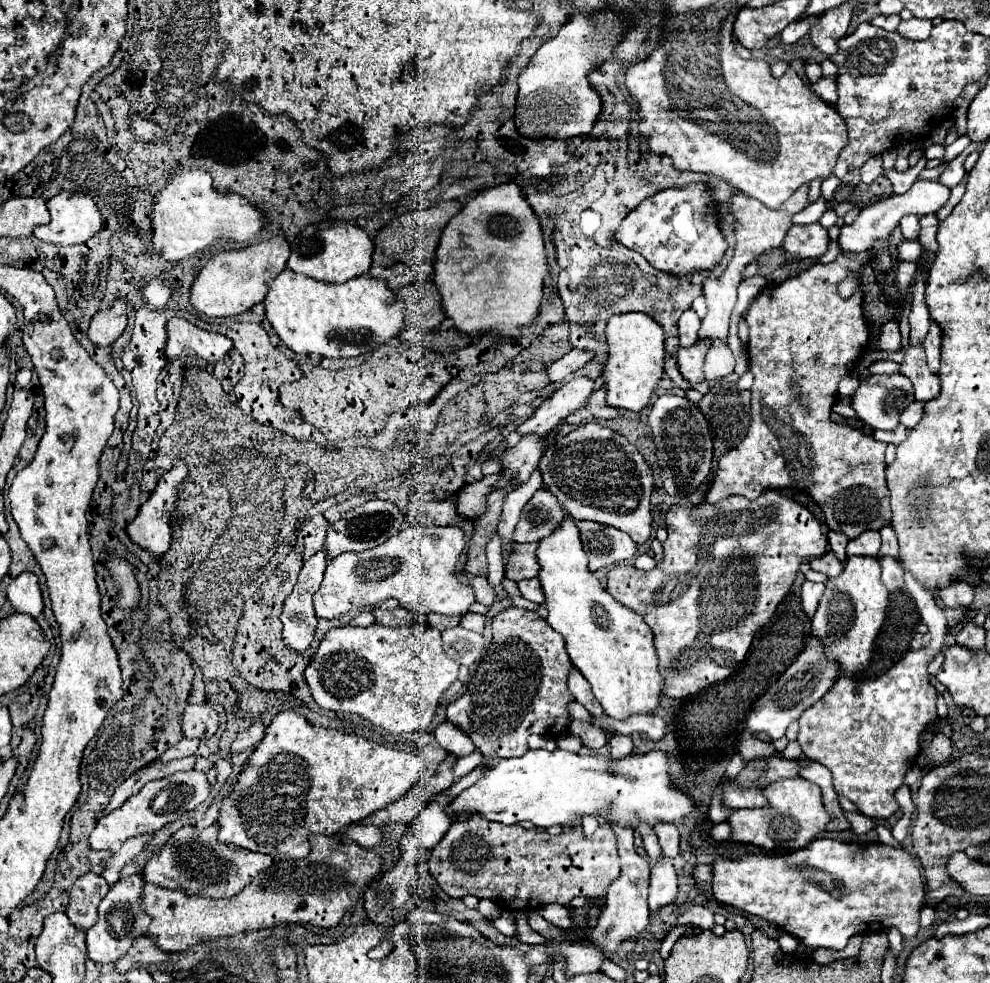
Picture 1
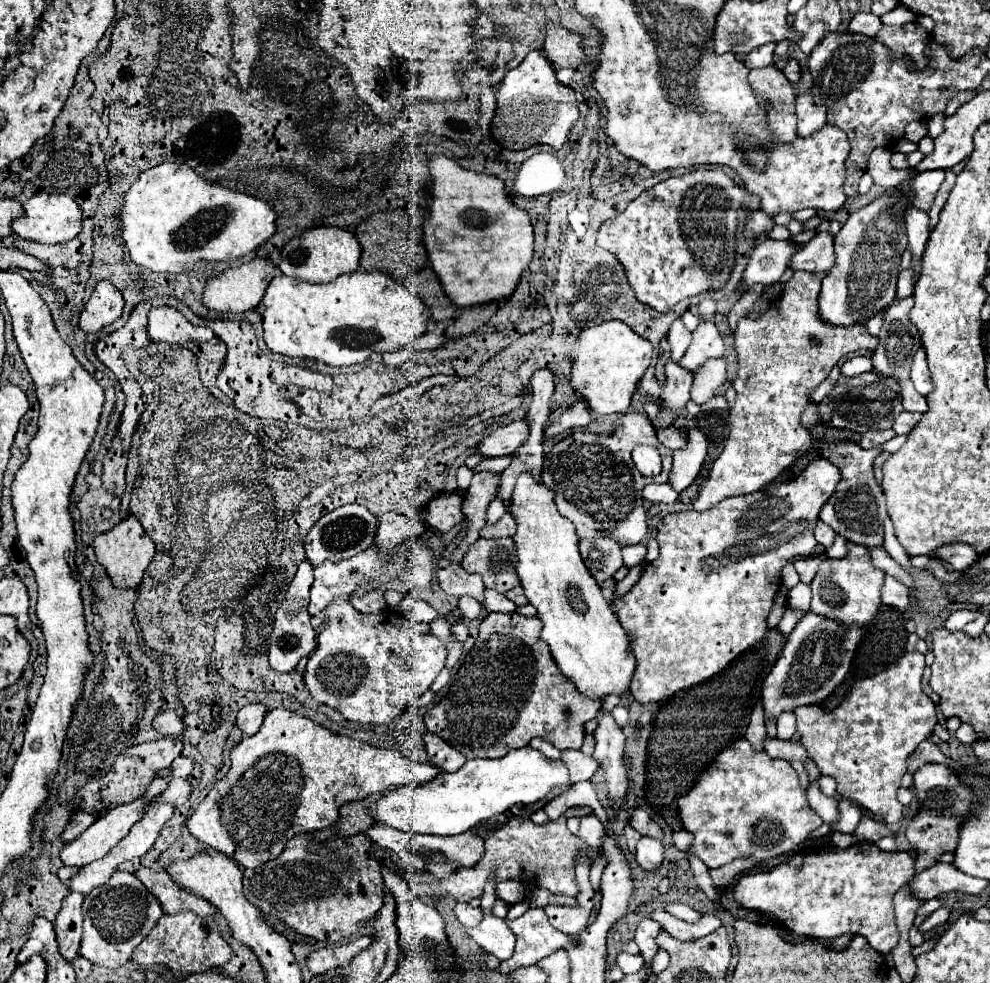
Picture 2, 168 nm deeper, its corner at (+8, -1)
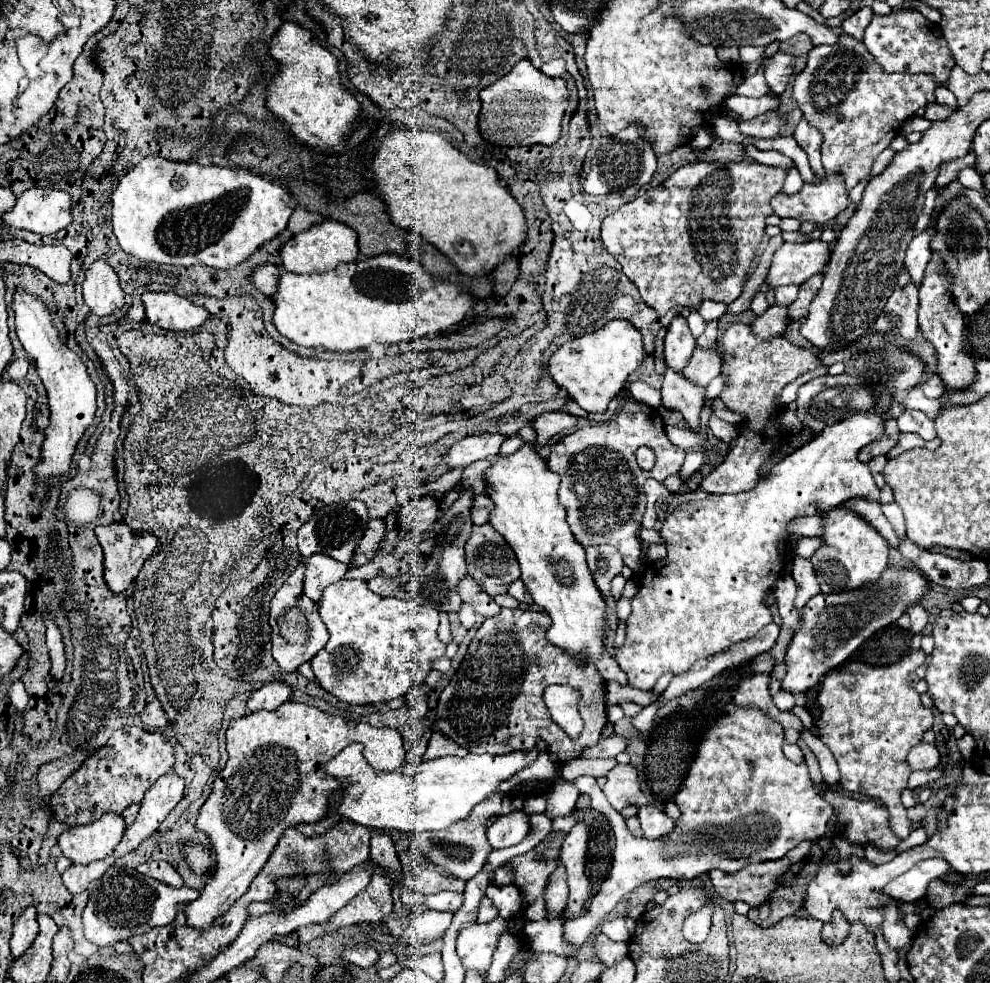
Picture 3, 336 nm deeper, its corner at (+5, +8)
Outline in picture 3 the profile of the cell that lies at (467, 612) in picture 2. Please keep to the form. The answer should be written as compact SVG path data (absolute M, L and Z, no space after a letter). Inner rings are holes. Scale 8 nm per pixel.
M461 604L459 608L459 620L465 628L473 628L477 624L477 614L475 614L475 608L471 604Z

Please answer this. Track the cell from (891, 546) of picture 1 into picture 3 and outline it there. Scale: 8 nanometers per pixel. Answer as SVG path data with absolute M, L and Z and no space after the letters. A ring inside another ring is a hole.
M913 650L903 660L893 666L863 666L863 662L847 662L827 674L819 692L821 716L817 720L819 740L833 752L840 770L840 785L853 794L863 794L879 800L893 818L893 832L899 838L907 838L911 832L911 822L907 820L905 806L901 804L901 790L907 786L911 768L907 764L907 754L913 746L923 740L923 734L933 726L933 710L923 706L919 700L919 692L909 682L909 676L923 664L925 652Z

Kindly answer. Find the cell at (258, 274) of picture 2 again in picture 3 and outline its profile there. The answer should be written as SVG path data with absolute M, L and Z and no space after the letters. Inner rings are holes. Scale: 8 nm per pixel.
M261 264L249 274L249 282L253 282L255 290L263 292L265 296L275 294L277 280L279 280L279 270L275 264Z

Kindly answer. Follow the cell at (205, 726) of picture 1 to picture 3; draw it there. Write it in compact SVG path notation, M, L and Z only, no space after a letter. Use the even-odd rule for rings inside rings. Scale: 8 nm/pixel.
M153 700L145 706L145 710L141 712L141 720L151 730L163 730L169 724L169 718L167 718L165 710L161 708L159 700Z

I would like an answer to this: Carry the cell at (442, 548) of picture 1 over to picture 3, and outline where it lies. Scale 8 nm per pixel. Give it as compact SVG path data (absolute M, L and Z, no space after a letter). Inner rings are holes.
M313 554L311 558L305 560L305 594L313 600L313 602L319 602L321 596L323 596L323 590L341 580L347 572L347 564L343 562L337 562L333 558L327 558L323 554Z

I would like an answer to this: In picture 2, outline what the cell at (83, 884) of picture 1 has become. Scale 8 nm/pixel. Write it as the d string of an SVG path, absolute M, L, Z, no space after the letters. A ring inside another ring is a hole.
M68 893L54 923L58 949L68 961L74 961L78 957L82 937L82 899L84 897L80 893Z

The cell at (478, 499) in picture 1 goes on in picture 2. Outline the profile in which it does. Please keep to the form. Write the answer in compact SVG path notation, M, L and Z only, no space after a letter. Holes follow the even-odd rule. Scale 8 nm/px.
M450 493L450 495L436 495L424 511L424 523L438 535L446 533L454 525L462 523L462 495Z

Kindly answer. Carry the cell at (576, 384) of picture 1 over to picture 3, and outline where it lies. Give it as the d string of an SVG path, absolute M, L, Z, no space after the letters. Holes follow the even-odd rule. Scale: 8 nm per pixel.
M479 434L479 436L467 436L463 440L459 440L457 444L453 444L453 448L449 450L449 454L445 456L445 462L451 468L455 466L469 466L475 460L483 460L483 458L495 458L503 440L507 440L507 436L503 434Z

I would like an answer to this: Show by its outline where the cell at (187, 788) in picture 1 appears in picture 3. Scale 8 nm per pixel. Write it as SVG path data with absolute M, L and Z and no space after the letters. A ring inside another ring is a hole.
M103 814L99 820L73 826L57 840L63 856L75 864L89 864L93 860L109 856L125 834L125 820L121 814Z

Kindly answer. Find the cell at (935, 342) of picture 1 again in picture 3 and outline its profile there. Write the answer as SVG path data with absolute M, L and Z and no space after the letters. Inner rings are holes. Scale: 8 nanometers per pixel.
M931 372L931 374L927 374L925 382L921 384L921 390L927 398L941 398L943 396L943 382L937 374Z

